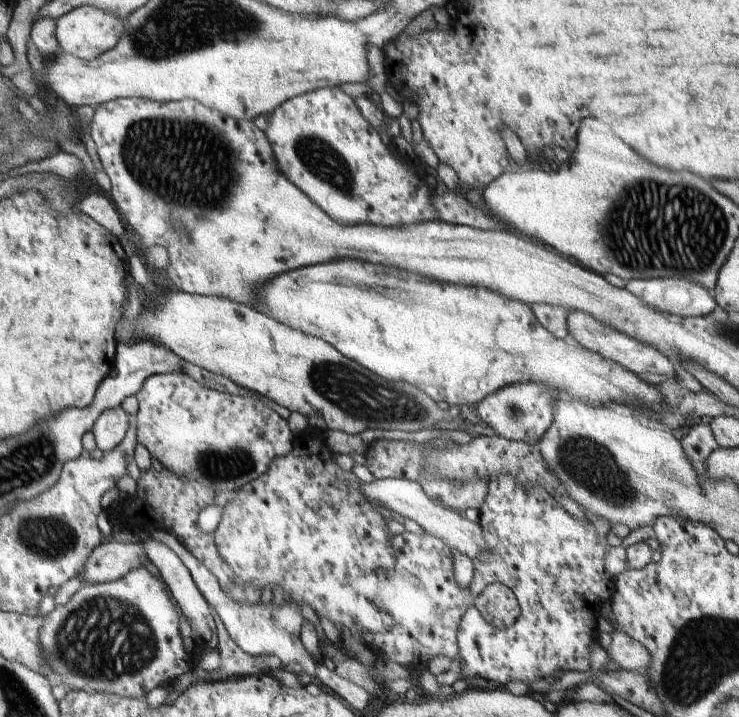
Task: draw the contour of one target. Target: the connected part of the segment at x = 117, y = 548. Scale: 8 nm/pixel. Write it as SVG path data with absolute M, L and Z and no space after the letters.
M106 539L88 558L86 568L77 574L84 584L107 583L122 578L132 569L144 567L145 560L149 560L141 542L134 544L120 544Z

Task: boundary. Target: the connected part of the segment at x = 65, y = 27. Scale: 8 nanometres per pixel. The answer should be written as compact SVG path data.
M90 5L75 8L56 20L55 35L59 42L59 48L64 53L83 59L84 62L92 60L118 44L124 29L126 29L125 20L117 14Z

